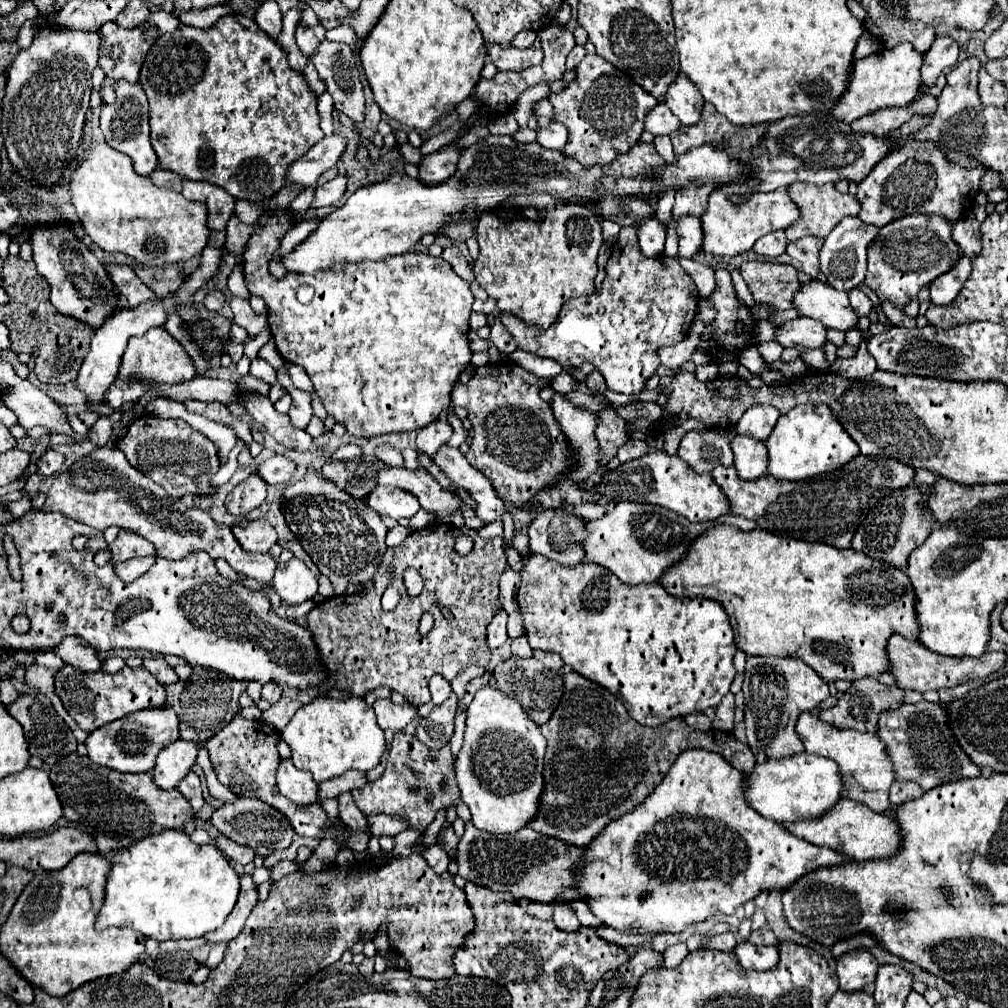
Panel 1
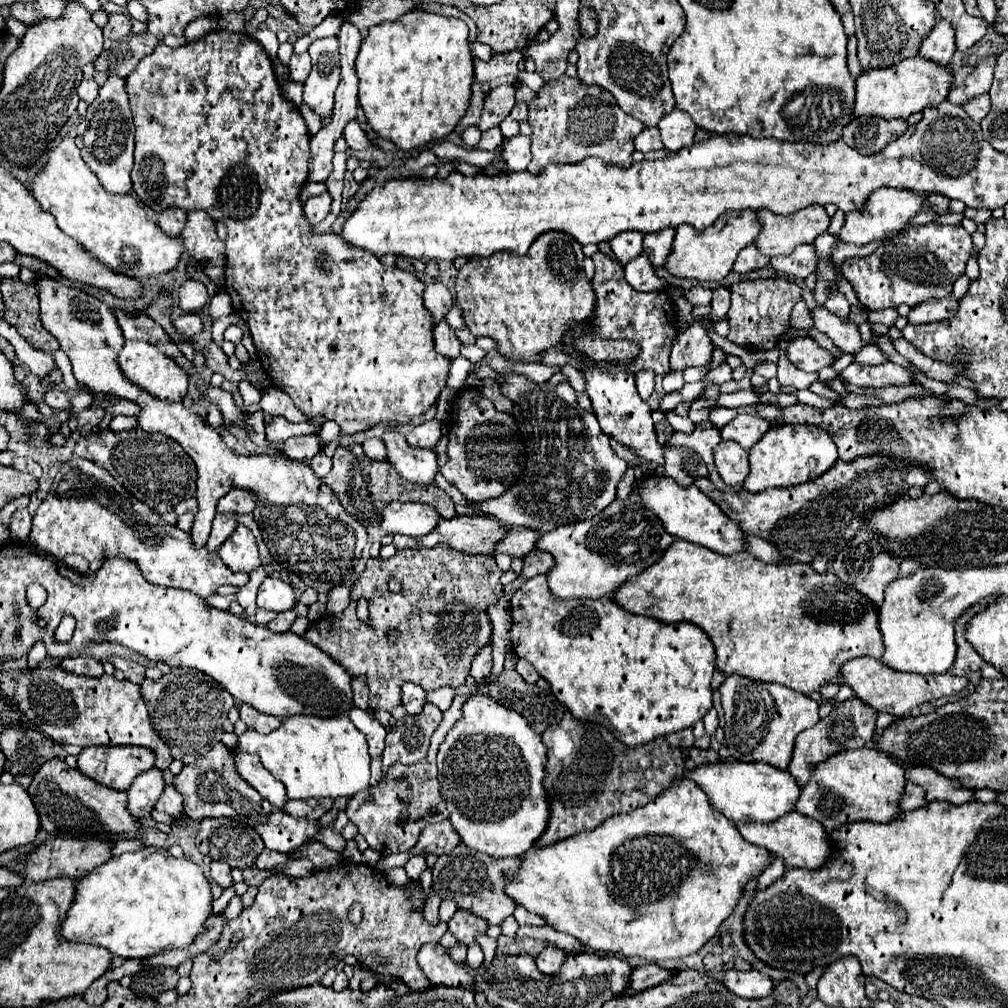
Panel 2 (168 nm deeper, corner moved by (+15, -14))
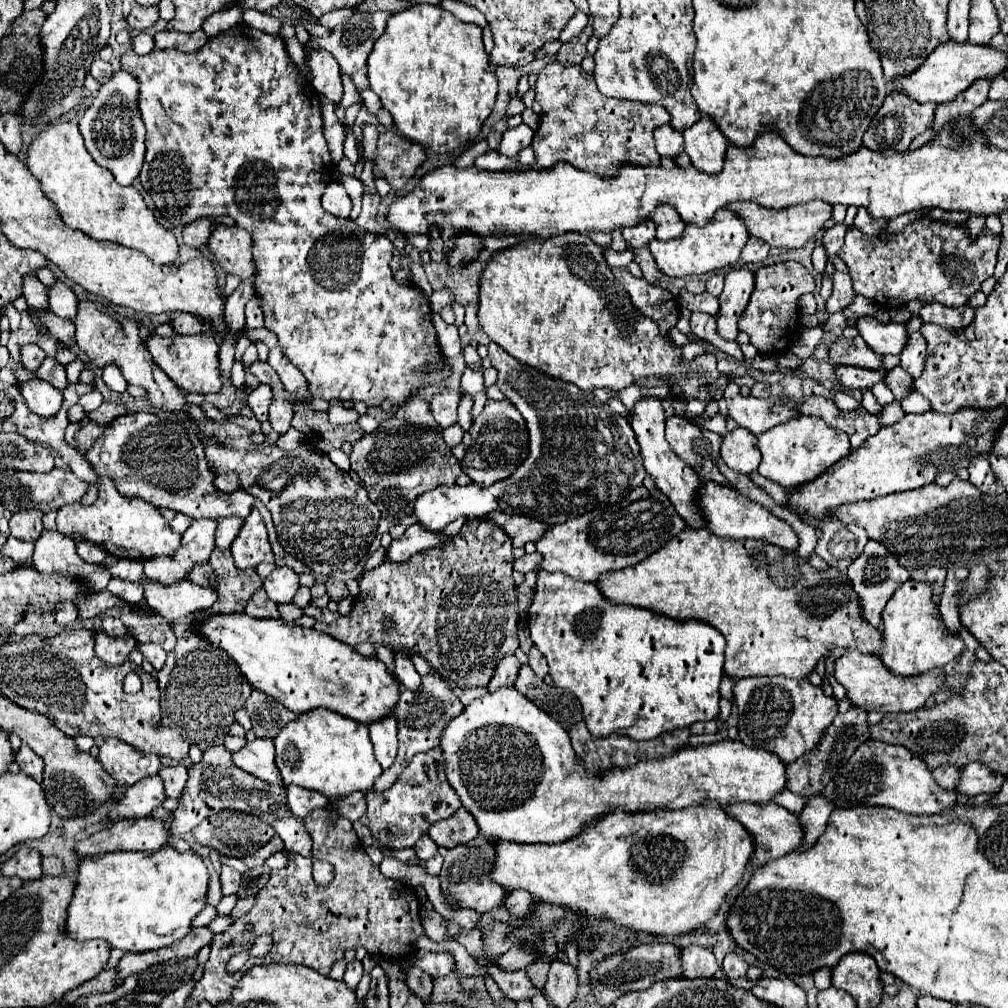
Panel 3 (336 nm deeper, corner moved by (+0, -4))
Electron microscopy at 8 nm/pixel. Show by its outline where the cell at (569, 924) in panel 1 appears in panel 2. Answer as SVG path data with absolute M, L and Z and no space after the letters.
M548 945L548 947L544 947L544 951L536 957L536 963L538 963L538 969L540 971L544 971L544 973L556 973L558 969L560 969L560 965L562 965L562 961L564 961L564 951L562 949L558 949L558 947L552 947L552 945Z

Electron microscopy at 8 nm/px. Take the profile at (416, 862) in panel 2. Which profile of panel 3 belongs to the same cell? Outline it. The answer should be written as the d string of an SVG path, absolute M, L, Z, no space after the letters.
M423 835L417 843L415 843L415 855L419 859L431 859L435 853L437 853L437 843L429 837L429 835Z

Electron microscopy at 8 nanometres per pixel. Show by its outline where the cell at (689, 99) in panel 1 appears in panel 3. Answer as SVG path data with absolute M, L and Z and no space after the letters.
M701 117L693 127L683 131L685 137L685 153L689 155L695 169L715 175L723 169L723 159L729 143L723 133L715 127L711 117Z

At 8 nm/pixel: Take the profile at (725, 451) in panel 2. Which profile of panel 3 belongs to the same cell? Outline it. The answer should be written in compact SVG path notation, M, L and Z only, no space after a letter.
M743 427L727 431L723 435L723 443L721 443L721 459L733 471L739 471L745 475L757 471L759 461L761 461L757 437Z

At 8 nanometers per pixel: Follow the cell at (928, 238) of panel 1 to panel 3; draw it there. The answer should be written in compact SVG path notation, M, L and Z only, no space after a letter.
M919 219L909 223L903 231L885 237L871 237L859 229L849 229L839 257L849 267L855 295L869 297L883 307L899 307L913 299L919 299L921 303L937 301L947 307L961 307L967 305L981 289L981 283L993 275L997 247L1001 245L997 239L999 237L989 229L971 236L965 225Z

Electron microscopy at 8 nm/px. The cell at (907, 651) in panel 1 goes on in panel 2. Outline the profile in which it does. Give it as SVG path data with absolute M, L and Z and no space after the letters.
M856 657L856 659L848 661L842 667L842 681L848 683L854 689L854 695L860 697L866 705L874 707L876 711L894 713L898 717L908 715L914 707L918 707L926 701L956 695L968 685L966 677L956 677L956 675L950 675L950 673L944 673L944 675L902 673L902 671L896 671L896 669L888 667L880 659L868 659L868 657Z

